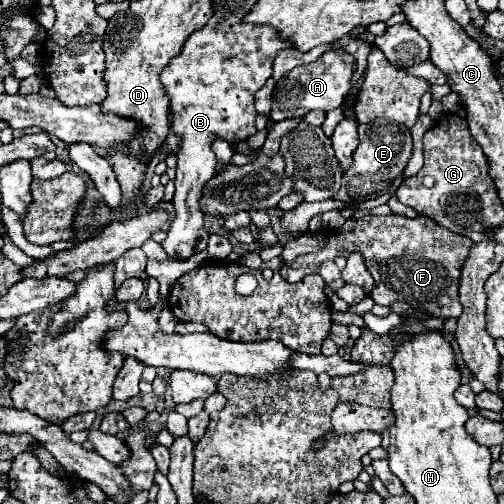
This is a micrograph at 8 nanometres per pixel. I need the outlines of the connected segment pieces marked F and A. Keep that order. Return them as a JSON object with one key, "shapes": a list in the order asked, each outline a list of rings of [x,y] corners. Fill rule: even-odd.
{"shapes":[[[[366,215],[360,219],[348,219],[342,229],[328,231],[328,245],[310,255],[302,255],[282,265],[280,275],[288,283],[298,283],[306,275],[318,273],[320,263],[334,259],[336,255],[348,255],[360,251],[368,263],[368,271],[374,277],[372,299],[378,305],[392,305],[394,301],[406,301],[434,317],[460,317],[462,305],[458,301],[460,269],[474,243],[464,235],[456,235],[446,227],[440,227],[434,219],[418,215],[414,219],[406,215]]],[[[334,49],[326,51],[314,63],[294,67],[274,87],[270,119],[282,121],[282,119],[290,119],[290,117],[302,117],[302,115],[306,115],[306,111],[314,111],[314,109],[330,111],[330,109],[340,107],[352,87],[354,71],[356,71],[356,57],[346,51],[334,51]]]]}

